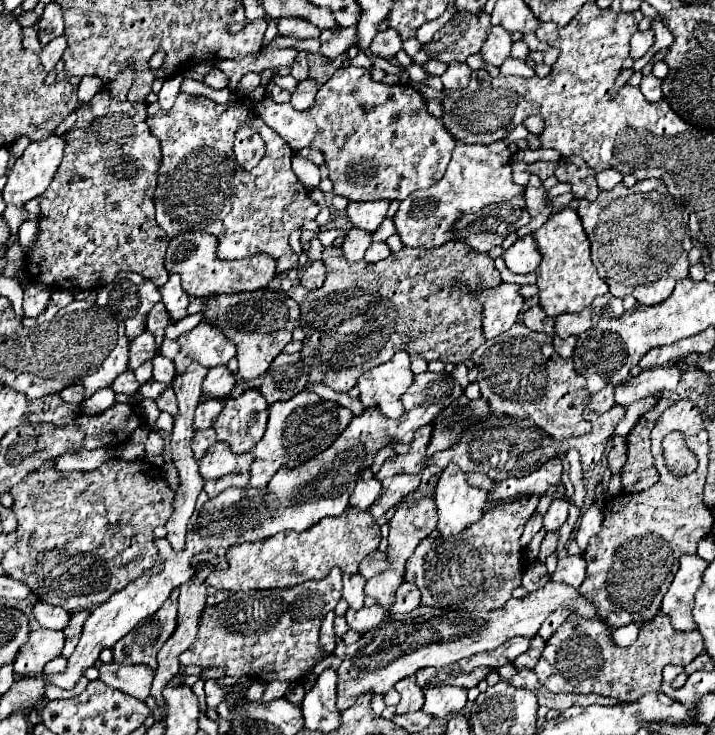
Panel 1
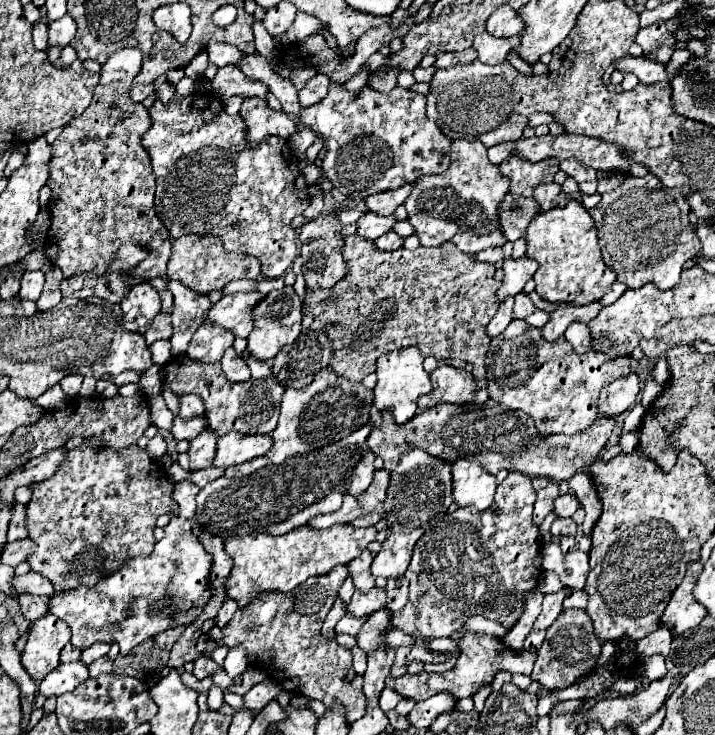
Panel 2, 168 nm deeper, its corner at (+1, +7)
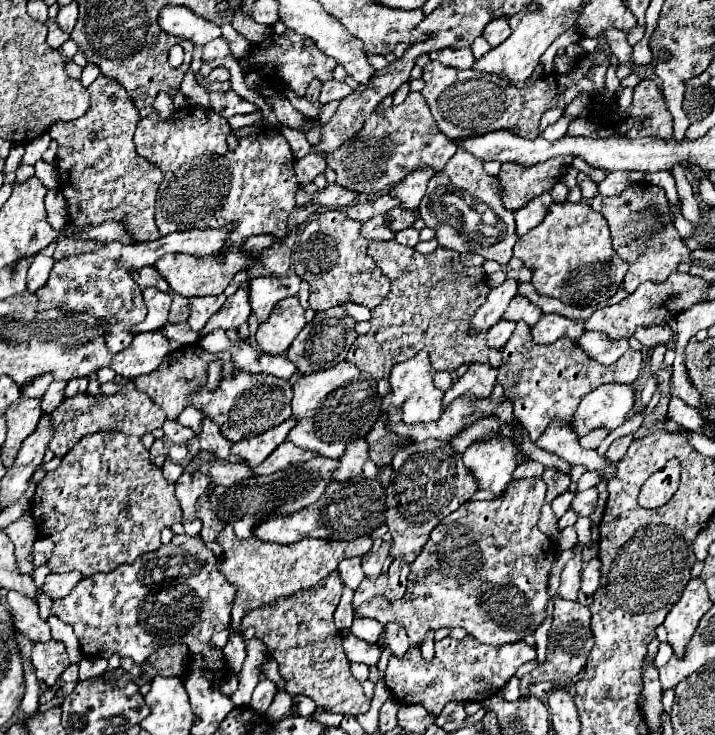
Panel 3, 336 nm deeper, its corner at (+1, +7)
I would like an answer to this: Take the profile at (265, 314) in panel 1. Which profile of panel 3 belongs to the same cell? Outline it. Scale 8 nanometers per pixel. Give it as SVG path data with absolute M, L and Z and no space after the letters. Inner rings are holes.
M292 296L282 300L270 318L258 326L256 342L266 354L284 354L304 326L304 308L300 306L298 298Z

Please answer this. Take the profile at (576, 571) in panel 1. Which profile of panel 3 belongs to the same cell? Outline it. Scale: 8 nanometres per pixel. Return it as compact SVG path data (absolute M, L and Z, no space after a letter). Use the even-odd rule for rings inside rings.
M592 558L590 564L582 570L582 592L586 594L594 594L600 586L600 578L602 578L602 572L600 572L602 564L598 558Z

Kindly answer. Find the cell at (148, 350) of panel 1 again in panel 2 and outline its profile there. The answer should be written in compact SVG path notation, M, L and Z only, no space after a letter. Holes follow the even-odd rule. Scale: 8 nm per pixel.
M158 314L158 316L152 320L150 328L146 330L144 338L146 338L148 344L152 344L152 342L164 340L164 338L168 338L168 336L170 336L170 316Z

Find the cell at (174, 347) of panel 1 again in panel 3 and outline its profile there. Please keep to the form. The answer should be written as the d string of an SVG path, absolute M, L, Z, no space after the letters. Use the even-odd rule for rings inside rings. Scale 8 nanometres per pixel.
M220 294L220 296L204 296L204 298L194 298L190 300L190 318L188 318L188 324L192 330L200 332L206 322L210 320L212 314L216 314L226 302L226 296Z

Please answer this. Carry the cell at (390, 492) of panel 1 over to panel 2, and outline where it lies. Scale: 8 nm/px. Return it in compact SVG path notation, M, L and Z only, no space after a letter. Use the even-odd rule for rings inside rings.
M378 470L374 474L374 482L366 492L362 492L360 496L346 494L342 508L338 508L332 514L316 516L308 524L312 528L328 528L338 522L350 522L352 526L358 528L374 526L380 518L384 518L384 498L388 486L390 486L390 472Z

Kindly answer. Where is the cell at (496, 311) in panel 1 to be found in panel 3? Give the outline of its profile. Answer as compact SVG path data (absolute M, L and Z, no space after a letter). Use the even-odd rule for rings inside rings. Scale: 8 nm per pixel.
M500 320L500 324L496 324L494 328L490 328L490 332L486 334L486 342L490 348L494 350L502 350L514 330L514 322L508 322L508 320Z

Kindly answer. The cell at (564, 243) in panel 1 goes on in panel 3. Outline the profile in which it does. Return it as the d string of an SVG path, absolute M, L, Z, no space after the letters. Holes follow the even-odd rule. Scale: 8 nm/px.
M586 202L552 204L546 218L526 236L518 238L514 256L534 272L532 284L538 294L558 298L568 306L598 308L600 302L616 294L628 270L628 264L612 248L604 216L594 212Z

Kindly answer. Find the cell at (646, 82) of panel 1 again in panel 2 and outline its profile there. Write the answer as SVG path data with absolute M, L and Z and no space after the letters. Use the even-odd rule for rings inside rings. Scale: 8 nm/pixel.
M624 56L614 62L614 66L620 72L632 72L640 78L644 84L658 84L662 80L668 80L668 74L660 62L654 60L644 60L644 58L634 58L634 56Z

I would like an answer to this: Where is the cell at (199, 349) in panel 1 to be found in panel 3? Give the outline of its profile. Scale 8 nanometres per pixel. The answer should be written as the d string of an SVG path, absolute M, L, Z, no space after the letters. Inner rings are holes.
M296 274L288 276L260 276L250 280L250 306L258 322L268 320L272 308L290 296L296 296L300 288L300 278Z

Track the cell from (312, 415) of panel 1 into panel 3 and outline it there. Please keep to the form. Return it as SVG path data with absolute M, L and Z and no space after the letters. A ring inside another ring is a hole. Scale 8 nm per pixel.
M340 362L334 368L298 376L292 388L292 418L296 418L298 424L294 426L294 432L290 432L288 440L304 450L316 450L328 458L340 458L346 444L364 438L382 414L382 398L376 390L376 380L350 362Z

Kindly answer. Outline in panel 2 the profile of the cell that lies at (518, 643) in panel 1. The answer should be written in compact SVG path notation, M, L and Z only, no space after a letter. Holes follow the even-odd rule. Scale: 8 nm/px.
M560 590L558 594L546 594L544 596L544 606L542 606L542 612L532 626L532 632L534 630L546 630L558 618L558 614L562 612L562 600L564 600L564 590Z

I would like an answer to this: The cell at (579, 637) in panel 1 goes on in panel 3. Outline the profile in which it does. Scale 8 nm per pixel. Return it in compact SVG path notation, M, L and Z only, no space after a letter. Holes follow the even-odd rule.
M558 594L552 596L554 600L554 612L552 612L552 626L548 630L548 656L546 662L536 666L530 674L526 674L520 680L520 692L522 698L528 698L528 688L538 682L552 682L552 684L564 684L570 678L574 678L588 660L590 648L592 648L592 632L590 632L590 608L582 606L580 602L570 602L560 598Z

